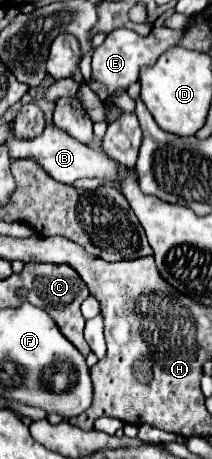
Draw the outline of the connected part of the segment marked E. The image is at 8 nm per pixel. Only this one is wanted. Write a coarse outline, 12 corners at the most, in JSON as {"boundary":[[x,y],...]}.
{"boundary":[[112,30],[92,58],[108,92],[138,80],[184,30]]}

